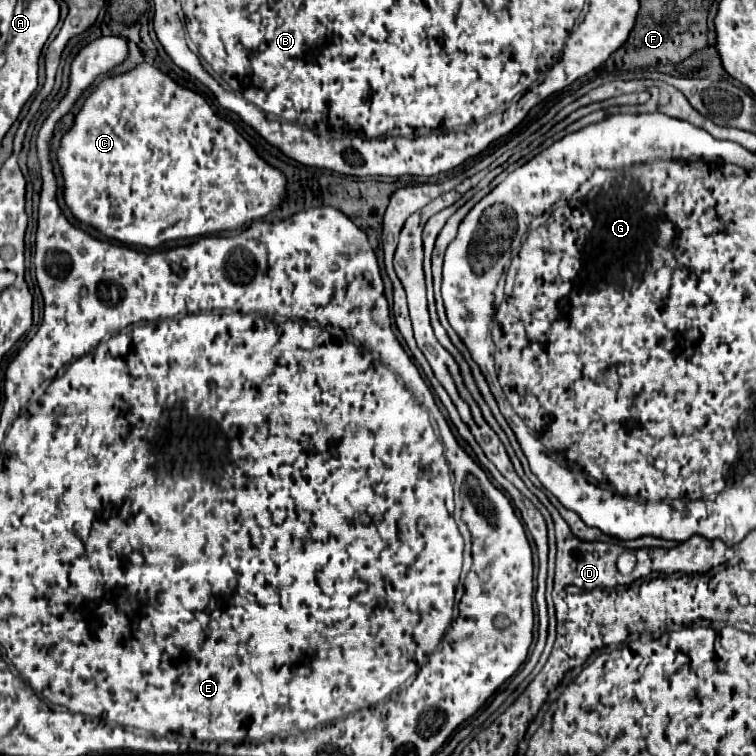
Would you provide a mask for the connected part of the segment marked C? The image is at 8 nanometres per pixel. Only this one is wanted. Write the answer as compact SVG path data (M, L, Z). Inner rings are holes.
M137 63L133 69L119 73L119 75L107 75L103 81L95 85L95 89L87 95L83 107L73 119L73 127L61 137L59 147L57 147L57 163L63 175L63 199L65 205L69 207L71 215L79 223L87 223L95 227L103 237L111 241L119 241L123 245L135 245L135 247L147 247L147 249L157 249L169 241L183 241L183 239L197 239L197 237L207 237L223 231L235 231L241 229L243 225L263 219L271 211L279 209L287 197L287 177L271 167L267 161L263 161L257 151L251 147L251 143L237 133L237 129L221 119L219 115L213 113L213 109L198 92L187 89L173 81L167 73L157 69L151 63Z

